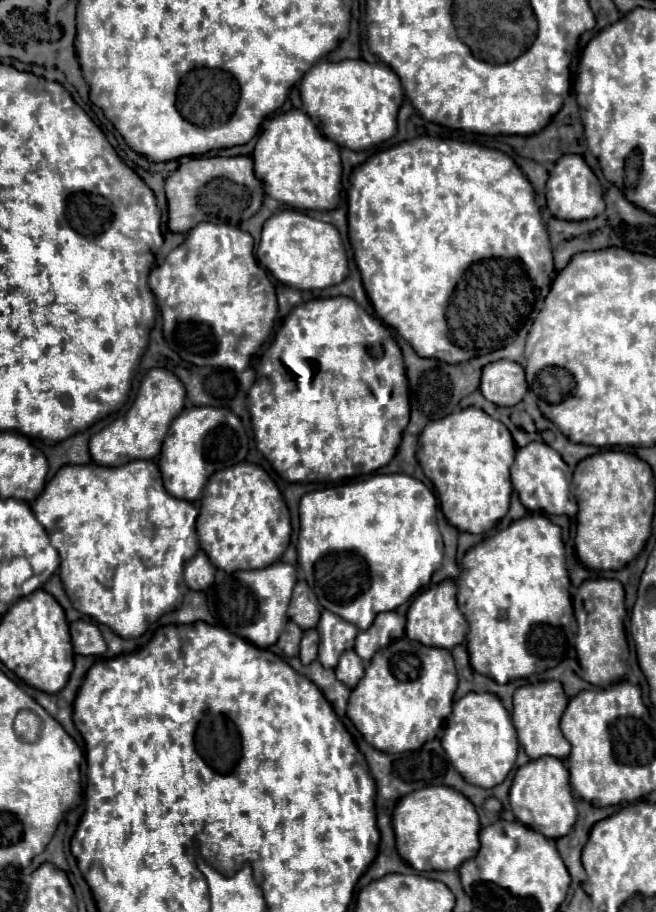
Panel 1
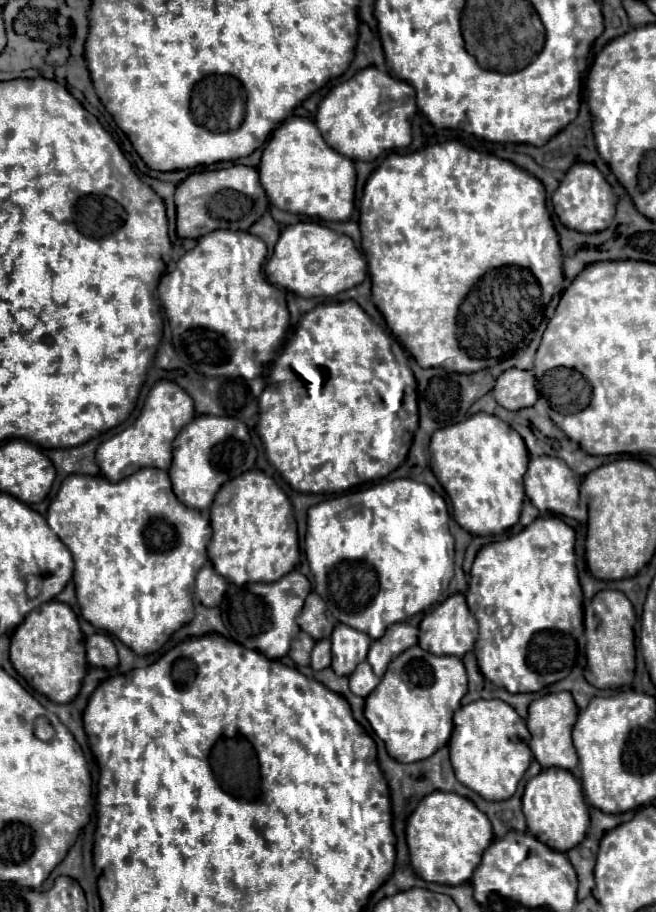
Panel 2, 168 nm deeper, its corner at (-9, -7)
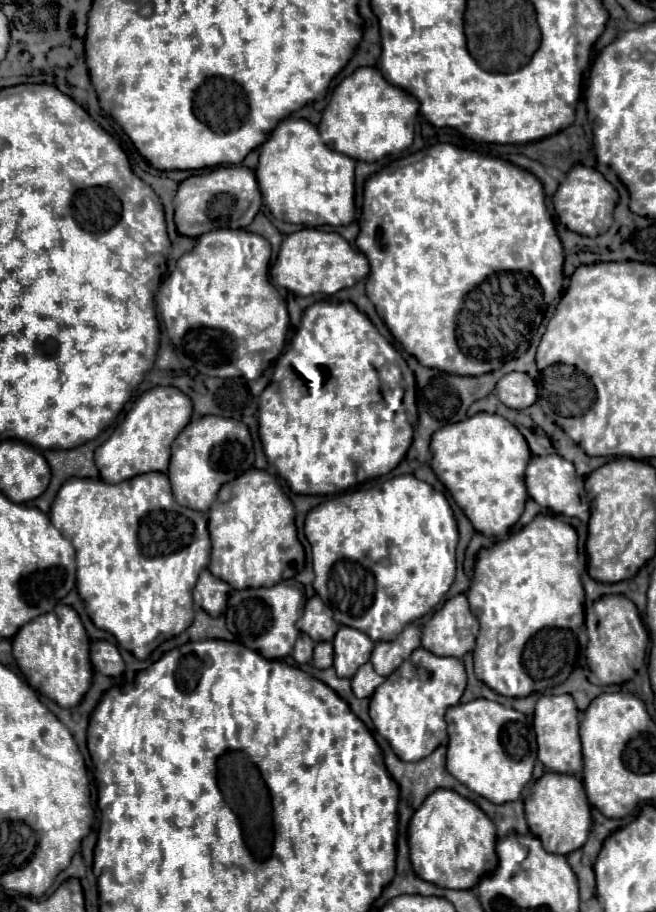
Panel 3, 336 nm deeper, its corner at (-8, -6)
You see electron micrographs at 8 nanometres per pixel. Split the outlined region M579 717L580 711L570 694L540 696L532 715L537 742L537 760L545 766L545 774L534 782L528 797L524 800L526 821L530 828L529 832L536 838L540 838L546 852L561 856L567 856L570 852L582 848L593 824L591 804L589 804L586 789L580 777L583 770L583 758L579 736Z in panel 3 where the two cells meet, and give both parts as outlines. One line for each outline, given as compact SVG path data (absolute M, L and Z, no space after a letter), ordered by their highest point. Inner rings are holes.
M561 694L558 696L542 695L538 698L532 719L537 742L537 760L545 766L545 771L581 776L583 770L583 758L579 736L579 717L580 711L570 694Z
M545 771L545 774L534 782L525 799L524 808L529 832L540 838L546 852L567 856L586 843L593 820L591 804L579 775Z

